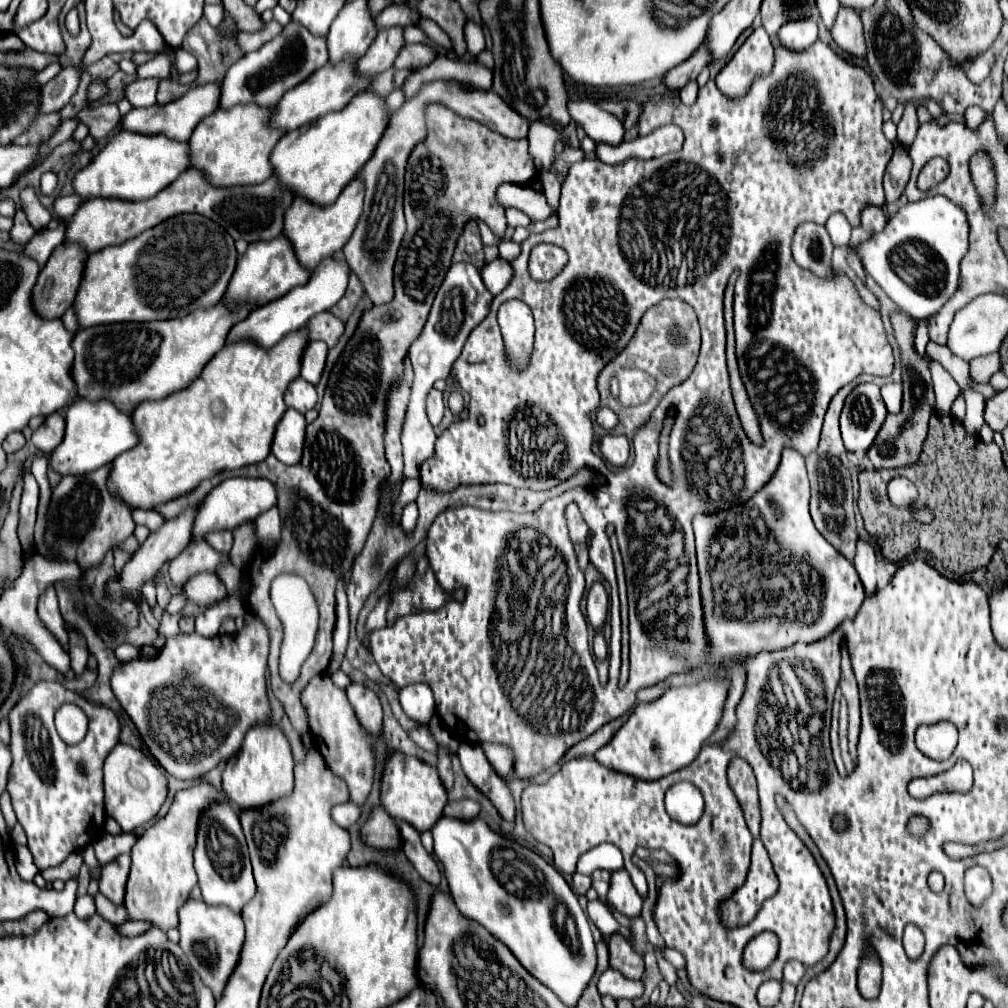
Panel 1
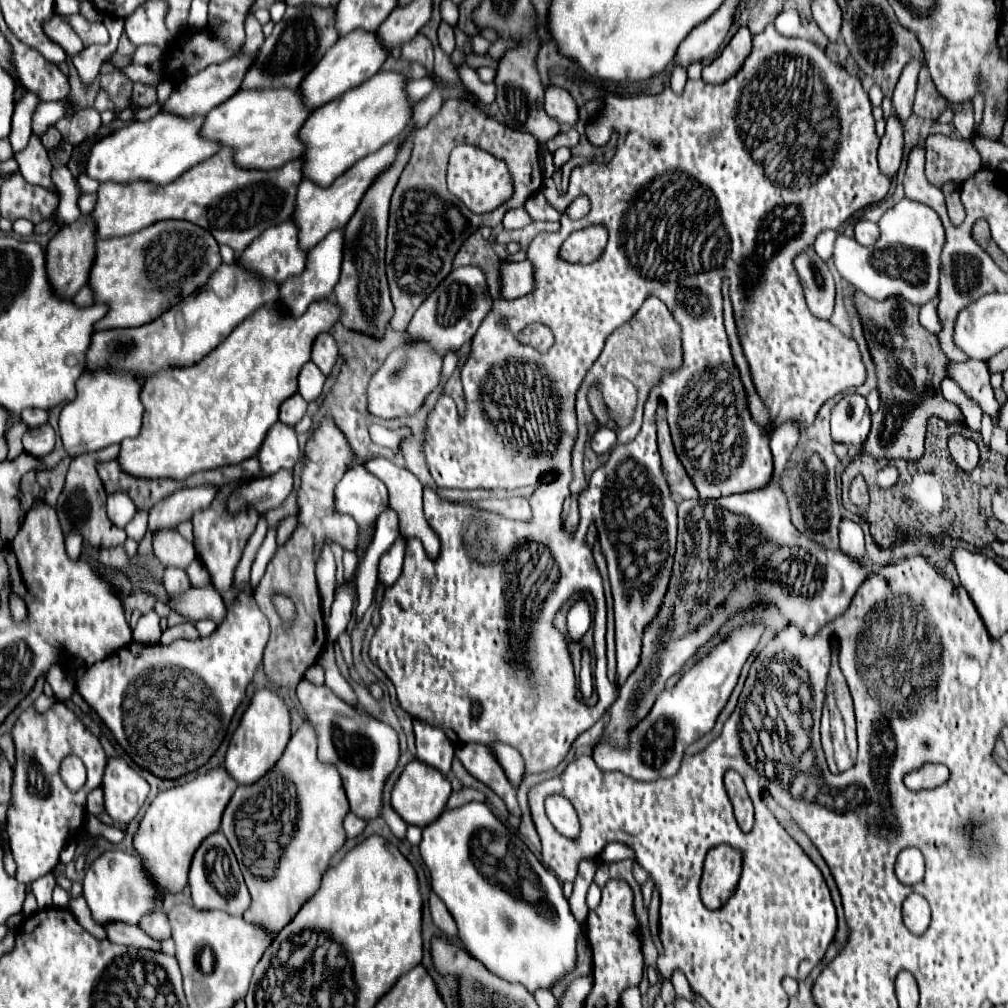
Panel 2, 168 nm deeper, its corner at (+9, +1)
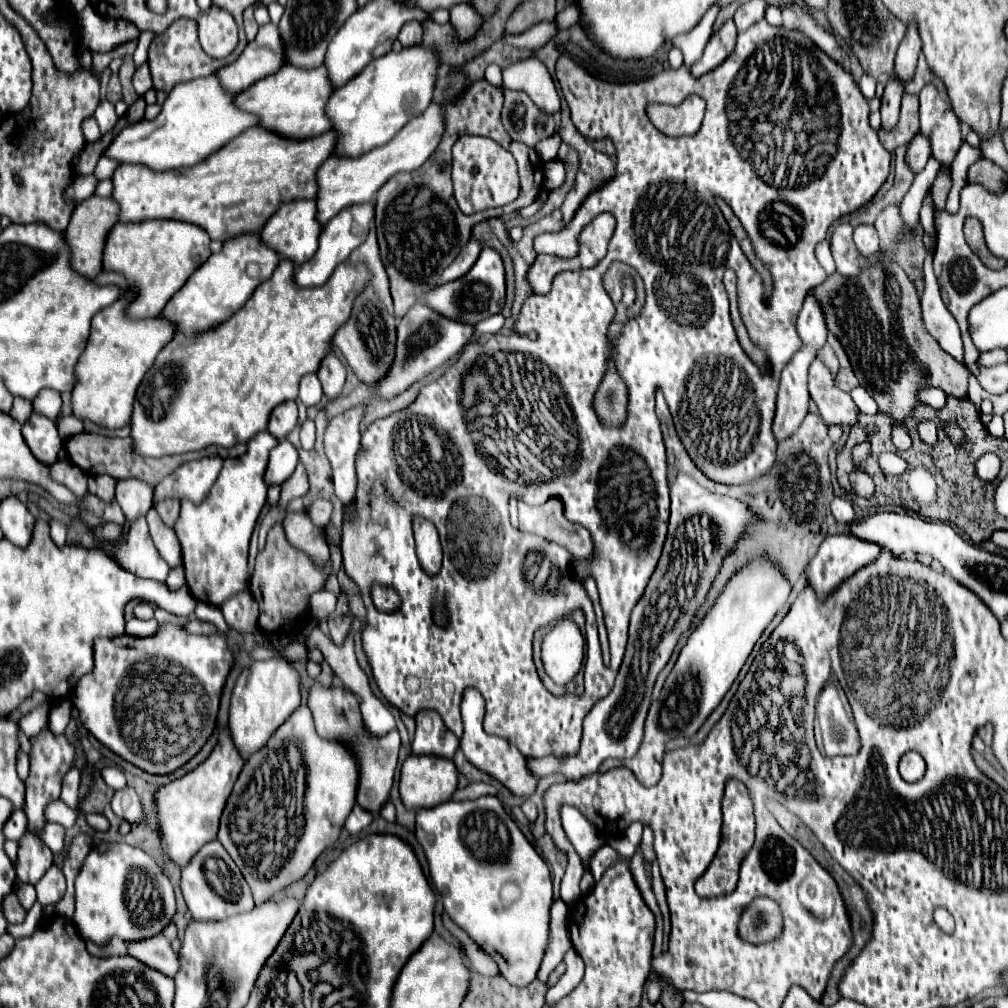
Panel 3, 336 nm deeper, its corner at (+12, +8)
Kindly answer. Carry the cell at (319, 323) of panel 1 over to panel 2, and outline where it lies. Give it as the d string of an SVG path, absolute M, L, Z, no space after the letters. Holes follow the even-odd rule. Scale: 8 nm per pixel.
M329 333L317 337L317 343L313 345L313 357L311 357L311 361L323 371L325 377L329 377L331 369L337 363L337 357L339 357L339 349L337 349L335 339Z

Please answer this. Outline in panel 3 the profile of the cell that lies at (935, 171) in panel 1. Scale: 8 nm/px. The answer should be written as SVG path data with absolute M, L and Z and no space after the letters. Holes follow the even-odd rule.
M904 94L902 98L902 110L900 110L900 122L894 130L878 130L880 142L888 152L894 152L896 146L908 144L916 134L920 132L920 114L918 114L918 98Z

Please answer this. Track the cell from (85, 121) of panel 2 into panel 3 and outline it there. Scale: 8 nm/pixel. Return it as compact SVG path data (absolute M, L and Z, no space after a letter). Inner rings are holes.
M88 116L88 118L84 120L84 124L82 124L82 132L84 132L84 136L86 136L88 142L94 142L94 140L100 138L100 128L98 128L94 116Z

